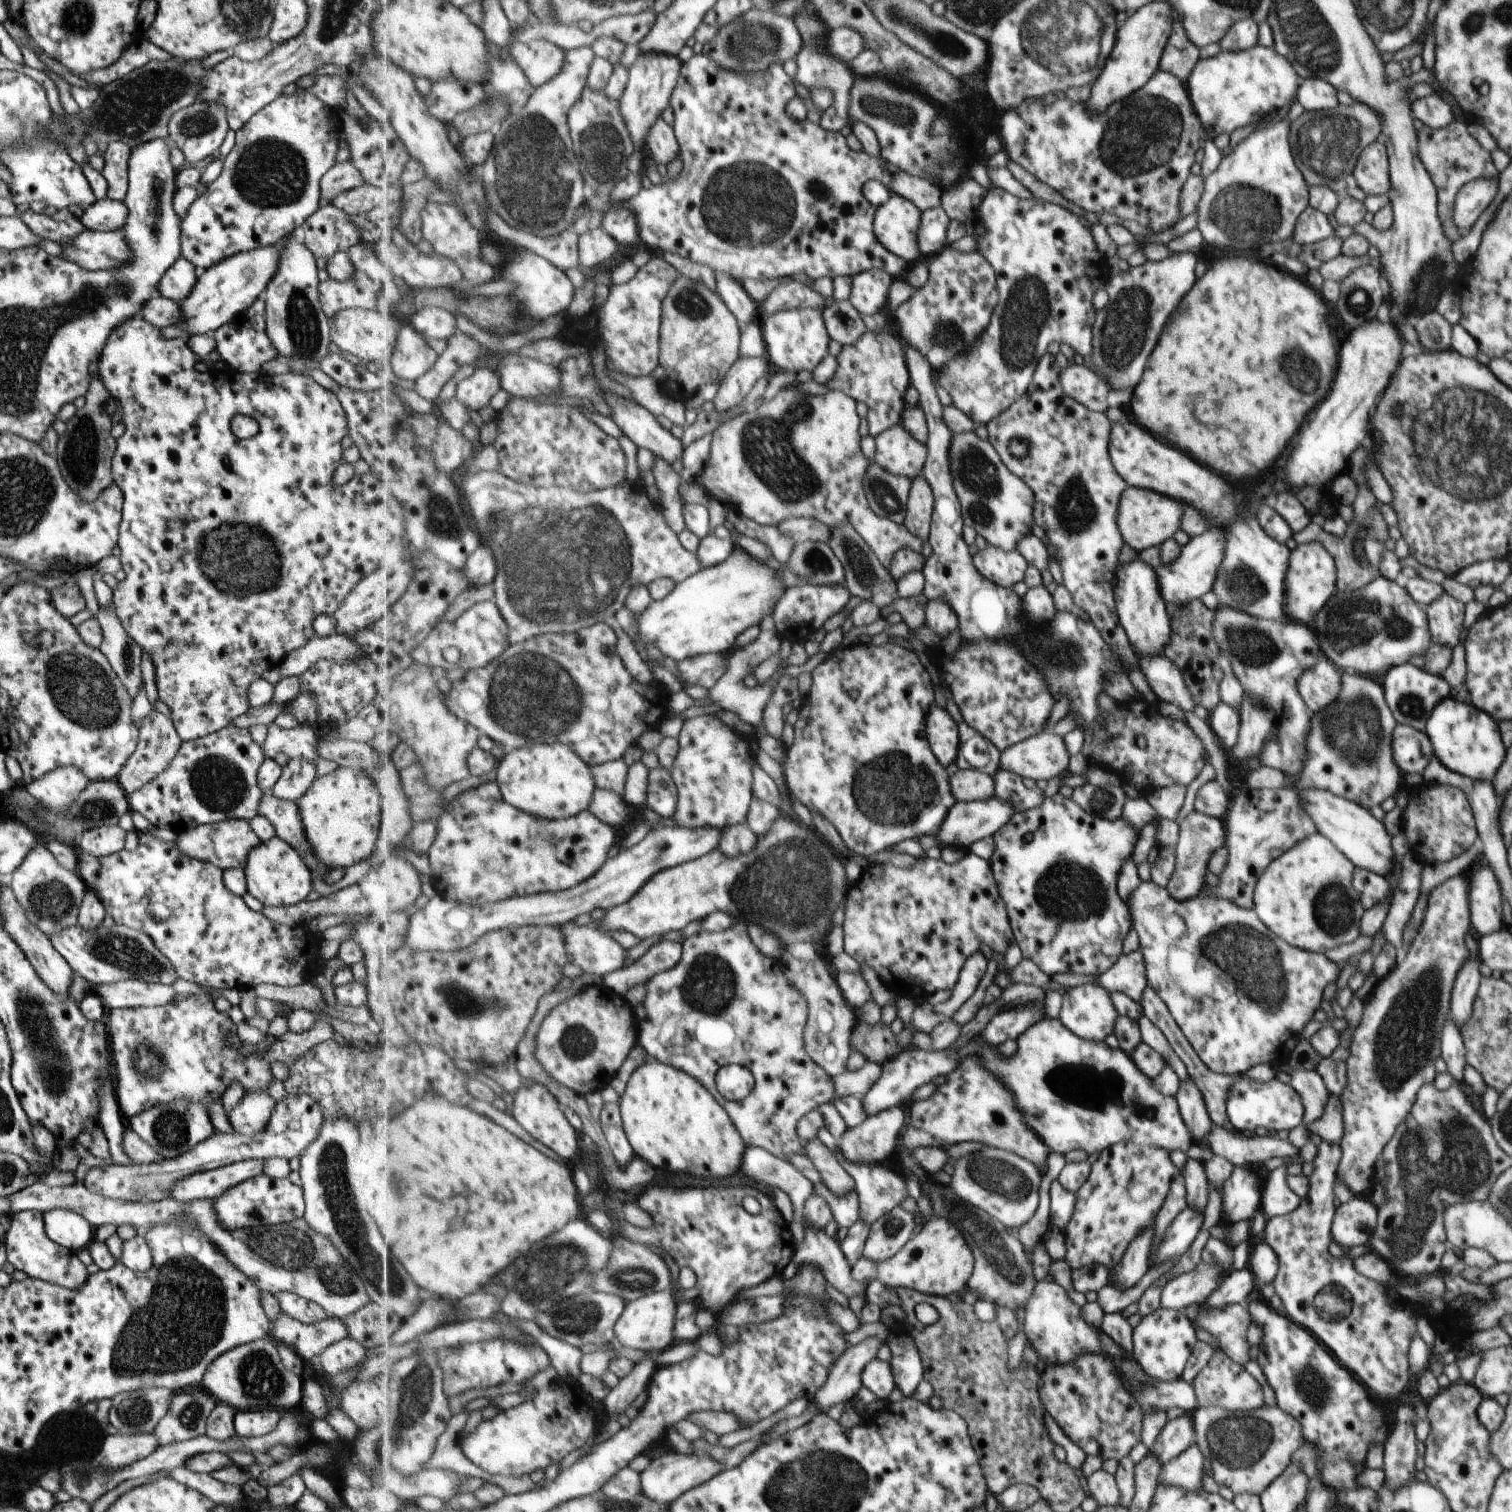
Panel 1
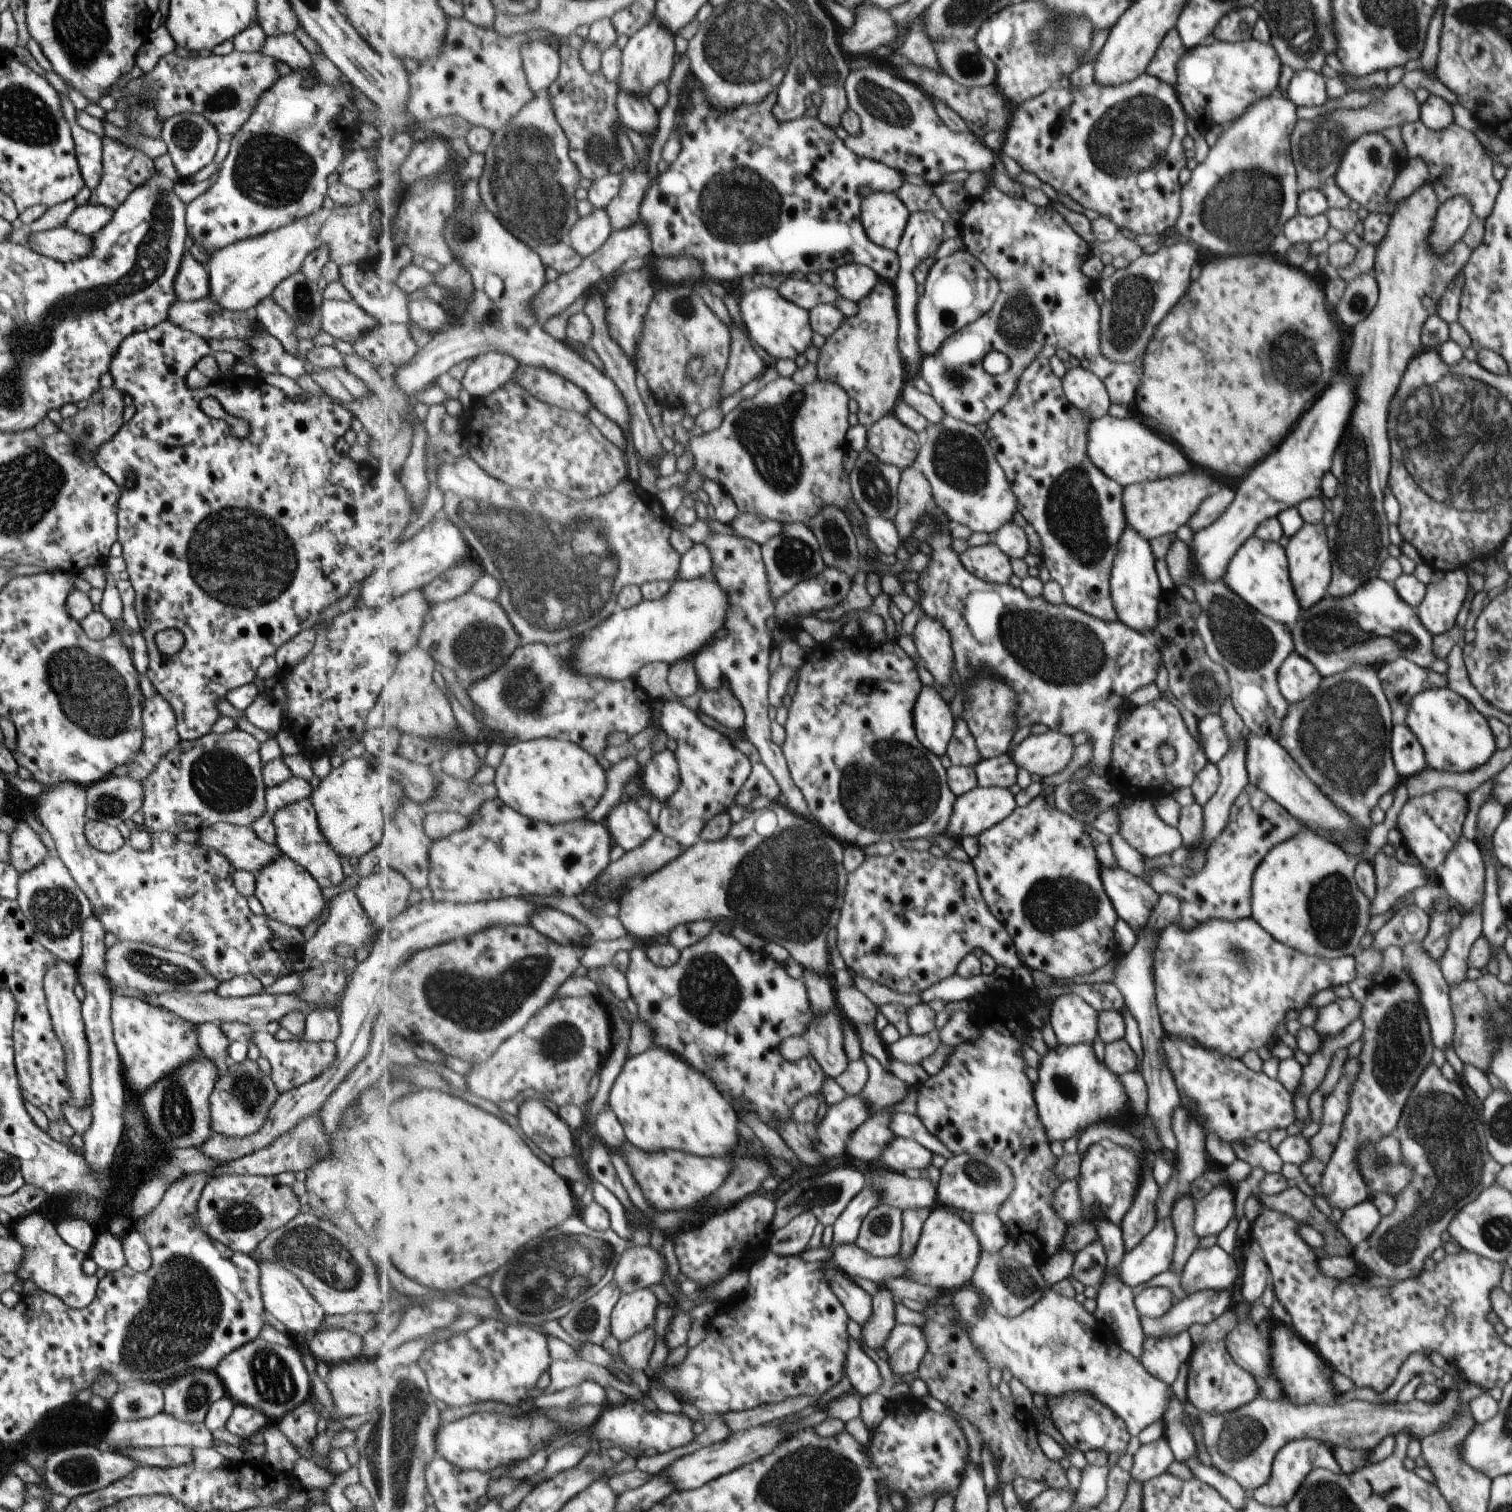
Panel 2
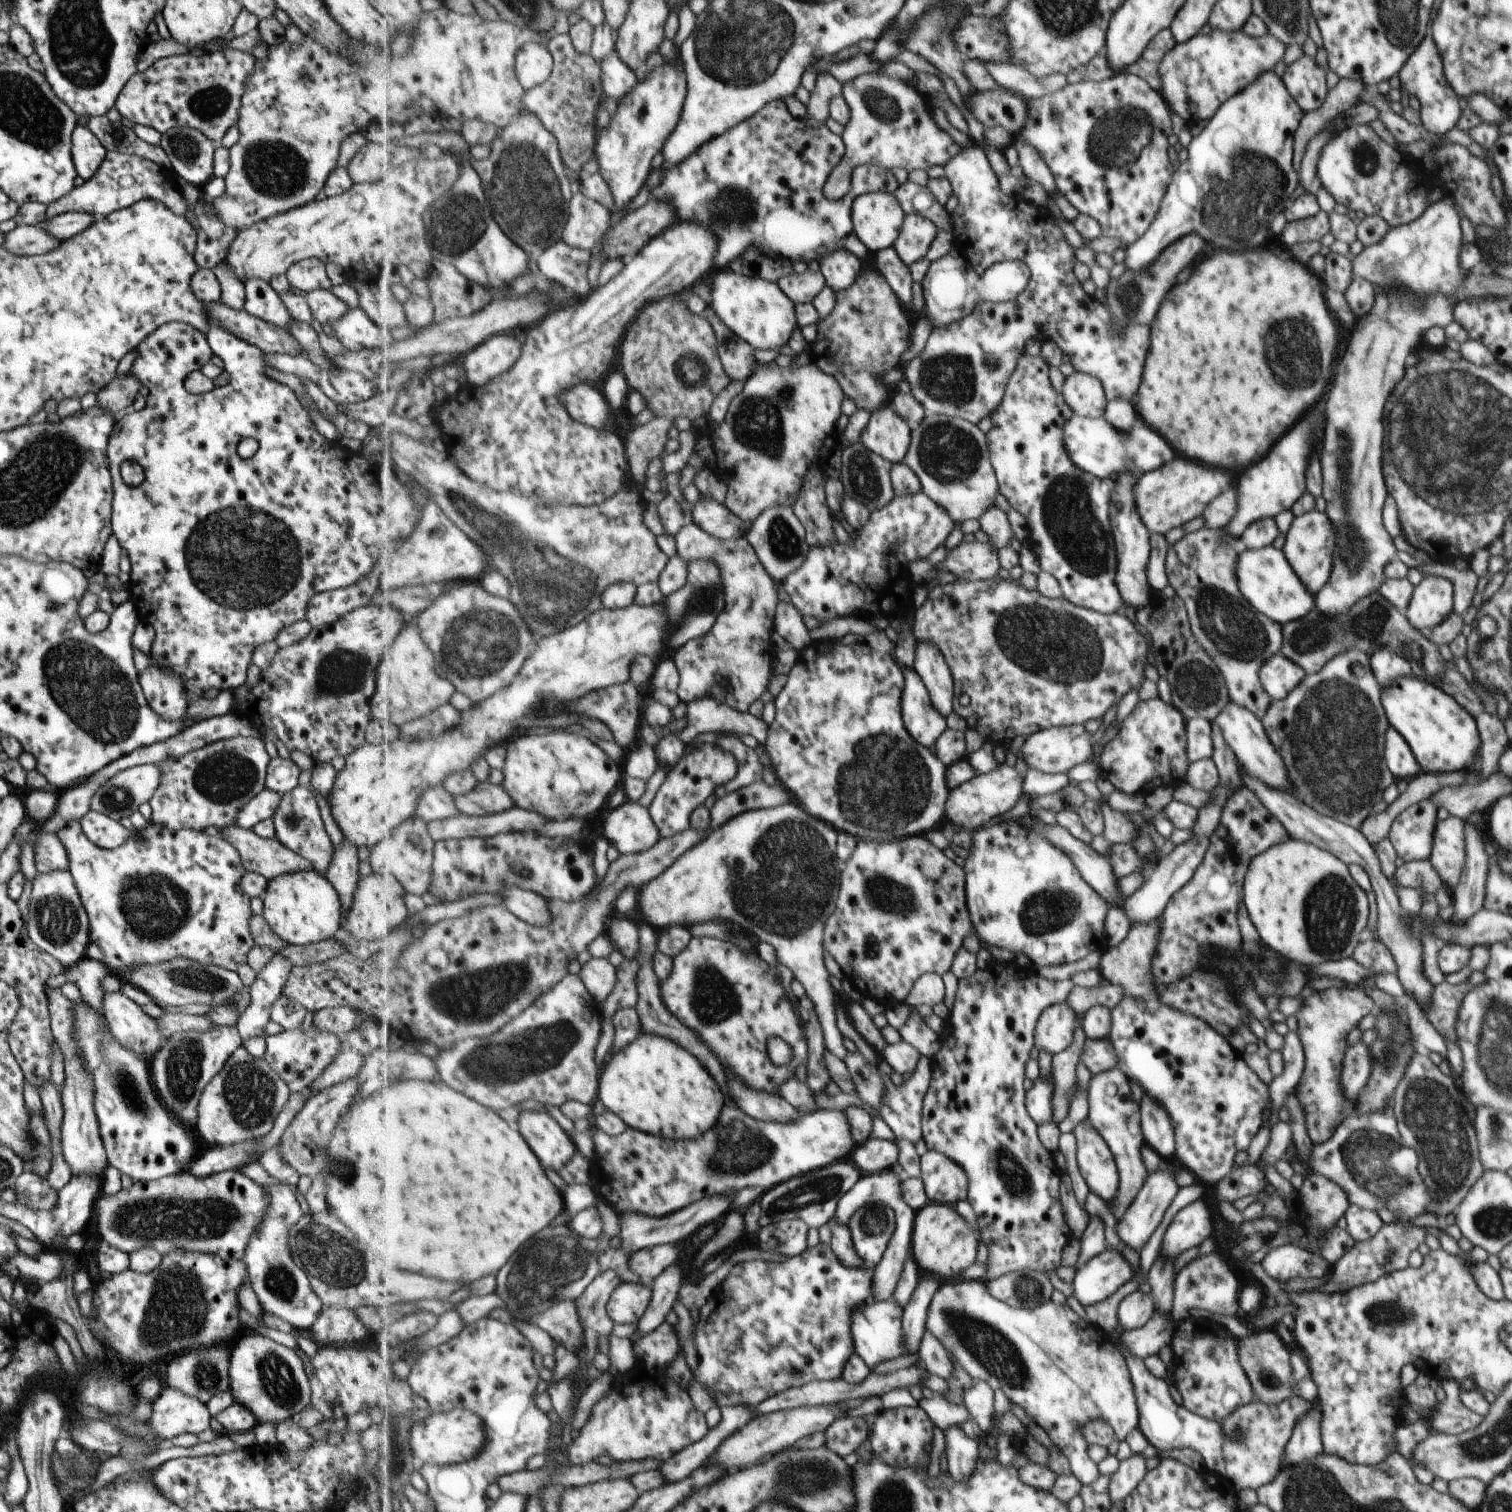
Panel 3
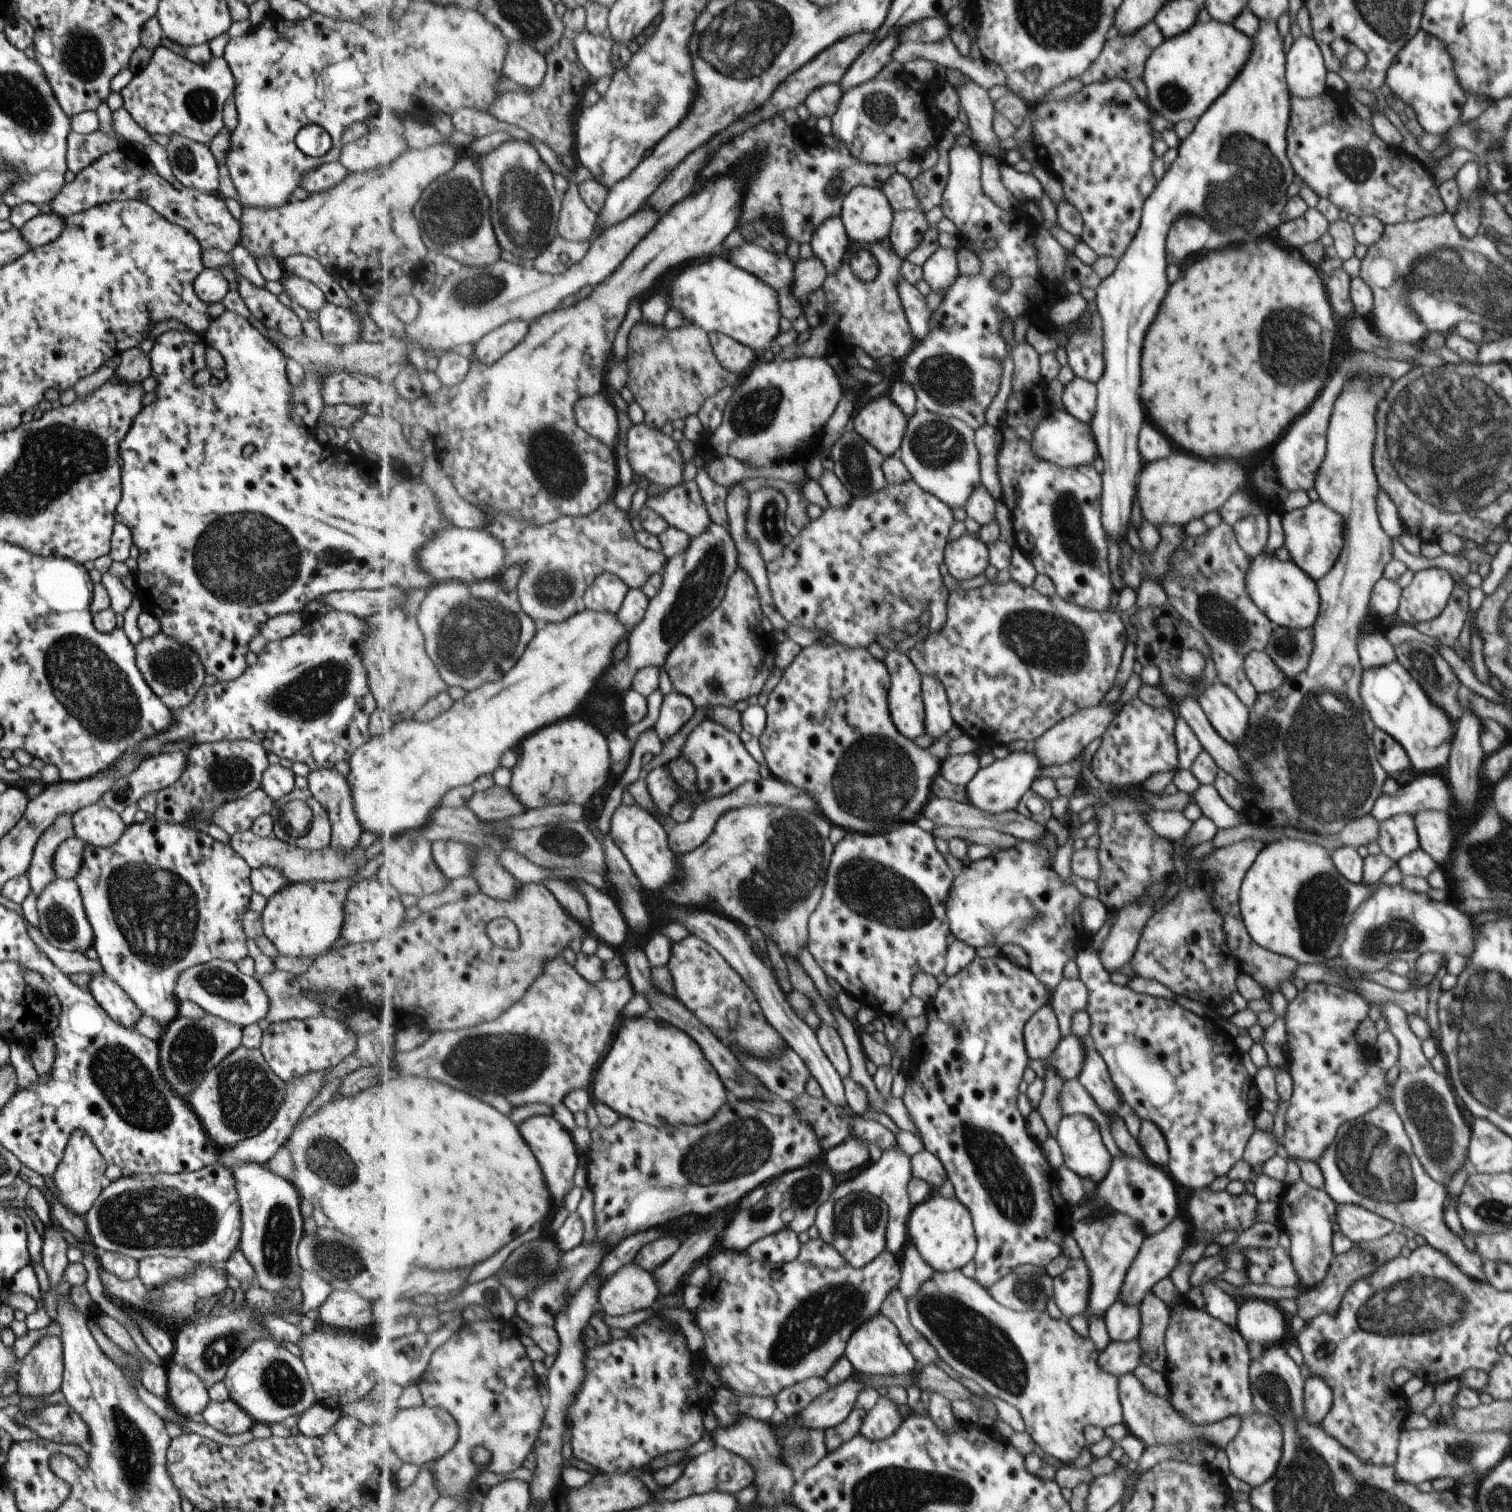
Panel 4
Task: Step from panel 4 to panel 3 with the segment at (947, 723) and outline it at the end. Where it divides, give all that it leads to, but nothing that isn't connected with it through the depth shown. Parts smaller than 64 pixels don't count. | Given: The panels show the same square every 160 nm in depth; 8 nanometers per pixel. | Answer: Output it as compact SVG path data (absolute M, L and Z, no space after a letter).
M919 642L913 667L924 680L931 702L941 712L941 716L946 718L954 712L955 682L943 652L935 644Z

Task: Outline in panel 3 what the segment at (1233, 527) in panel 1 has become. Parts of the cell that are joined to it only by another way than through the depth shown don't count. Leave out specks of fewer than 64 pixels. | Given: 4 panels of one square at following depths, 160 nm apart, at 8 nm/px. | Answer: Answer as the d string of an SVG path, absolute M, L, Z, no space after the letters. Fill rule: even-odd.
M1075 414L1065 417L1065 425L1061 426L1063 432L1063 448L1069 460L1087 474L1098 478L1109 478L1117 474L1133 474L1139 479L1141 474L1156 470L1159 466L1173 458L1171 448L1165 444L1161 436L1149 430L1147 423L1137 417L1129 432L1117 432L1111 424L1103 418L1091 419ZM1271 545L1241 552L1237 558L1236 583L1239 584L1241 595L1257 612L1279 623L1282 628L1289 622L1304 618L1315 607L1314 596L1309 594L1301 580L1295 576L1283 551L1275 550Z

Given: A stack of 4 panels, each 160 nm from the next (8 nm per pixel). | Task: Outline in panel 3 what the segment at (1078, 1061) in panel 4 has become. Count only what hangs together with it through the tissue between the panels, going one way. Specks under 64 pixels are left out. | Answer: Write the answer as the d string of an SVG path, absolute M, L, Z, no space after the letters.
M1085 1038L1078 1058L1091 1075L1115 1068L1115 1052L1106 1039Z

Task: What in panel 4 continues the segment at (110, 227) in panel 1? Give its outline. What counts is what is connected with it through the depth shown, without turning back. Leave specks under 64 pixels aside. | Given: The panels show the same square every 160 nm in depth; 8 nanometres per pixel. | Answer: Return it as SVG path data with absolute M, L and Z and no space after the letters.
M40 213L22 224L19 229L29 248L47 244L55 240L64 229L64 222L55 213Z

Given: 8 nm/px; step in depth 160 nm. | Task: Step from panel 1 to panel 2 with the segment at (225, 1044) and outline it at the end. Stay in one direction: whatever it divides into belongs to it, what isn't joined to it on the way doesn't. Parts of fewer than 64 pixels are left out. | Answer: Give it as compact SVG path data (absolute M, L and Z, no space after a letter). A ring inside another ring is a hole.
M112 995L110 1022L113 1042L122 1066L125 1090L137 1100L161 1076L167 1076L169 1072L177 1070L177 1066L191 1062L200 1052L195 1042L195 1025L171 1011L151 1006L134 997ZM318 1007L309 1012L302 1031L305 1042L334 1041L340 1031L336 1010Z

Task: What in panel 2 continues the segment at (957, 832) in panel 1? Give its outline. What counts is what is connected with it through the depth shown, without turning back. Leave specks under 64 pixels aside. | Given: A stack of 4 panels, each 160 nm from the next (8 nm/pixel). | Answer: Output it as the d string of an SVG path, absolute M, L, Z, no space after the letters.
M977 786L971 792L957 796L953 806L952 818L945 834L949 838L958 841L961 838L965 838L965 836L979 837L980 834L985 833L985 830L997 826L997 824L1000 824L1000 822L1003 822L1013 814L1013 810L1018 807L1015 793L1016 789L1014 788Z

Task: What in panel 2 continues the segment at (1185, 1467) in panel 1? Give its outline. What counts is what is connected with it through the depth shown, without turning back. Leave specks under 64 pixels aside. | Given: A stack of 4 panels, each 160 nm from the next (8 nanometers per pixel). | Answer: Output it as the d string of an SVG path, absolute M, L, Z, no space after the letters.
M1174 1397L1169 1408L1159 1418L1161 1420L1161 1437L1167 1440L1173 1458L1178 1463L1187 1460L1194 1452L1192 1434L1181 1421L1183 1417L1181 1402L1182 1400Z

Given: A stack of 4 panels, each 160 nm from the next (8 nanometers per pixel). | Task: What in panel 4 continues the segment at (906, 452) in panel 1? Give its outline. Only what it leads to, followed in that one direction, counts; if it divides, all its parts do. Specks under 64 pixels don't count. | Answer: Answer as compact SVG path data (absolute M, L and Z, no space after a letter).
M886 393L862 409L854 429L885 457L892 457L904 442L908 421L901 407Z

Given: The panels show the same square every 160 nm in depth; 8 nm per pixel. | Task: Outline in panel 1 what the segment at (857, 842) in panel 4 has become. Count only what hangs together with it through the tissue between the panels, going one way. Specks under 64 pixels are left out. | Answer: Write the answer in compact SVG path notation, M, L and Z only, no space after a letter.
M967 852L959 862L952 865L946 863L942 858L931 859L928 857L918 859L913 868L897 868L897 866L893 866L891 863L869 864L863 869L859 881L849 886L845 904L846 919L843 924L844 950L860 963L866 962L868 965L871 965L879 973L881 980L889 990L894 990L914 1000L923 1001L930 994L935 994L937 990L947 990L947 988L952 990L960 981L960 974L964 970L964 966L969 958L981 950L981 944L987 944L989 947L993 948L995 952L1004 955L1015 941L1012 923L1008 915L1008 906L1000 893L996 874L993 872L992 866L988 860L978 857L977 854L973 852Z

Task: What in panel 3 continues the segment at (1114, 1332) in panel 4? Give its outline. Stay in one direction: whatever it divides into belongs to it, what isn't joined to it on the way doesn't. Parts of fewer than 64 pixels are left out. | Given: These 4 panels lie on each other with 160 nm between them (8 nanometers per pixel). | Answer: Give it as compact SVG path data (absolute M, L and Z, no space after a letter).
M1135 1291L1121 1298L1117 1304L1116 1320L1124 1331L1129 1331L1146 1324L1153 1314L1153 1302L1149 1295Z

